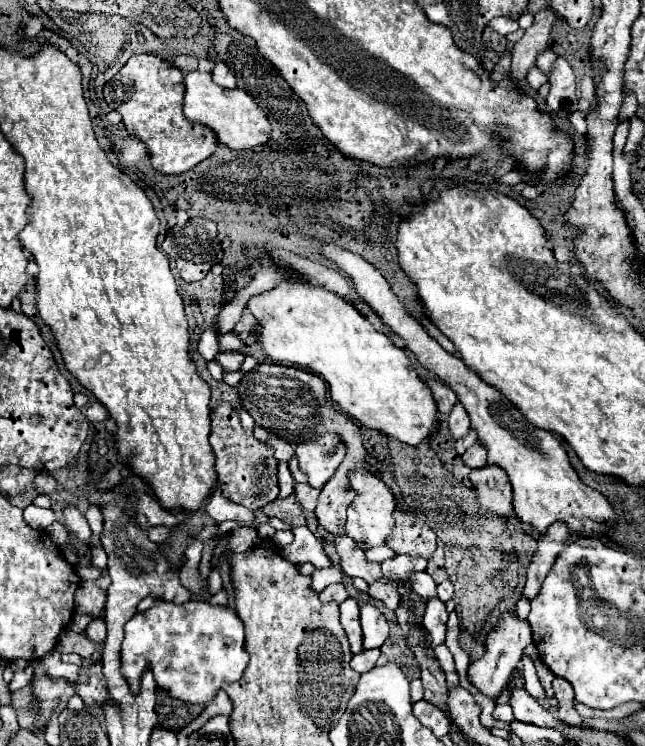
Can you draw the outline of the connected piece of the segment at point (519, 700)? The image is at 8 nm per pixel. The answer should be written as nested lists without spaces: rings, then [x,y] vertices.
[[[515,688],[515,694],[511,694],[509,706],[513,708],[515,720],[519,720],[519,722],[537,724],[537,726],[545,726],[545,728],[563,726],[559,720],[551,720],[551,714],[541,704],[537,704],[537,700],[531,694],[527,694],[527,690],[523,690],[523,688]]]

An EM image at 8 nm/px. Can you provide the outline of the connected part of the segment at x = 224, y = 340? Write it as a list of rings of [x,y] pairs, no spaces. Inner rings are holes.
[[[233,330],[221,336],[221,350],[223,352],[227,352],[227,350],[239,350],[241,346],[243,346],[243,342],[239,340],[239,336]]]

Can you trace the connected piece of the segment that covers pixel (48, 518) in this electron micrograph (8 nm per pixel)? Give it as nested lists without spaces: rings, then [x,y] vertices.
[[[27,506],[25,510],[23,510],[23,514],[25,514],[25,522],[31,526],[31,528],[41,528],[41,530],[45,530],[49,524],[53,524],[55,522],[55,514],[53,514],[53,510],[45,510],[45,508],[39,508],[39,506]]]

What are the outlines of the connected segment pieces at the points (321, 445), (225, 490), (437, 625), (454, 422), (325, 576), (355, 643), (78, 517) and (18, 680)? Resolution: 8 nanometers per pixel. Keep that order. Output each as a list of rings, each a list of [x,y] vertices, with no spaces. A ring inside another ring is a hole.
[[[333,432],[315,436],[315,440],[307,440],[295,446],[299,468],[309,476],[309,484],[317,490],[321,490],[335,474],[337,466],[345,458],[345,452],[347,448],[343,440],[339,440],[339,436]]]
[[[221,402],[217,408],[213,408],[211,418],[213,418],[213,432],[209,436],[209,442],[217,456],[221,494],[227,500],[241,504],[249,510],[259,510],[269,502],[273,502],[279,494],[279,482],[277,482],[279,460],[273,456],[273,448],[265,442],[259,442],[251,430],[241,426],[237,410],[231,408],[229,402]]]
[[[433,598],[427,602],[427,610],[423,616],[423,628],[429,632],[433,646],[439,646],[445,642],[447,618],[449,618],[449,612],[439,598]]]
[[[455,402],[455,408],[451,410],[451,414],[449,414],[449,430],[451,430],[451,434],[453,434],[453,438],[455,440],[459,440],[459,438],[463,438],[467,432],[469,432],[469,416],[467,416],[467,412],[465,412],[465,408],[459,404],[459,402]]]
[[[329,566],[329,568],[317,568],[315,574],[311,576],[311,586],[313,590],[319,594],[326,586],[331,583],[341,583],[343,580],[343,574],[341,574],[341,568],[339,566]]]
[[[347,598],[345,602],[339,604],[339,610],[341,610],[341,626],[347,634],[351,654],[359,654],[361,652],[361,642],[363,642],[361,624],[359,624],[359,604],[357,604],[355,598]]]
[[[69,506],[69,508],[65,508],[65,526],[77,536],[77,538],[81,538],[83,542],[87,542],[89,544],[89,538],[91,538],[91,528],[89,528],[89,524],[87,524],[87,520],[85,520],[85,516],[83,516],[83,512],[79,512],[77,508],[73,508],[73,506]]]
[[[19,659],[9,663],[14,668],[14,674],[8,688],[11,692],[14,692],[29,684],[33,679],[34,672],[32,661]]]

